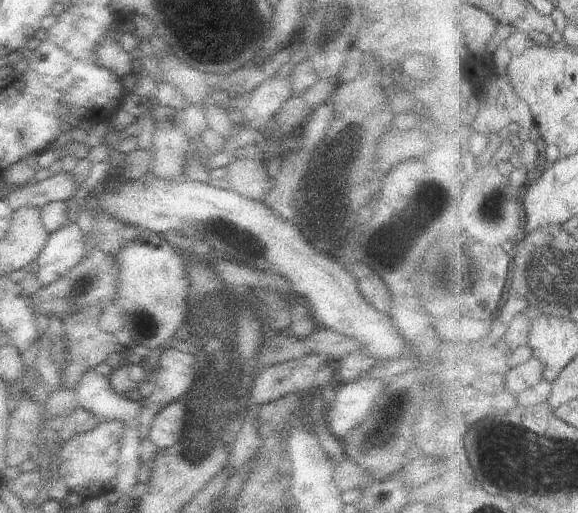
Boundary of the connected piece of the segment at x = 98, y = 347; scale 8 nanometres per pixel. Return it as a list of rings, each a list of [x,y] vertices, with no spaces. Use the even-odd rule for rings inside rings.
[[[86,306],[84,309],[76,311],[76,313],[70,313],[70,315],[63,320],[64,339],[66,339],[66,359],[68,359],[68,365],[64,367],[64,373],[62,373],[62,385],[64,389],[77,390],[80,381],[82,381],[82,378],[86,375],[86,371],[90,371],[100,365],[100,363],[106,362],[108,356],[112,355],[112,353],[120,353],[122,349],[126,349],[126,353],[129,353],[129,350],[118,342],[115,335],[112,335],[112,333],[106,333],[106,331],[100,327],[99,319],[102,312],[103,310],[98,309],[98,307]]]

